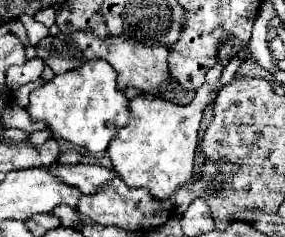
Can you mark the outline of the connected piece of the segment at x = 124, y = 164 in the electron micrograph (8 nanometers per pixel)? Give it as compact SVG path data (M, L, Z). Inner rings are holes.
M228 37L220 43L216 53L216 67L210 67L206 73L206 83L198 89L196 99L190 105L174 105L164 99L148 99L138 95L130 101L132 119L126 127L116 129L116 137L108 145L108 155L118 177L128 187L146 187L150 193L164 201L172 197L194 175L194 153L198 143L198 123L202 111L216 101L216 85L222 77L224 67L230 63L234 53L234 39Z

